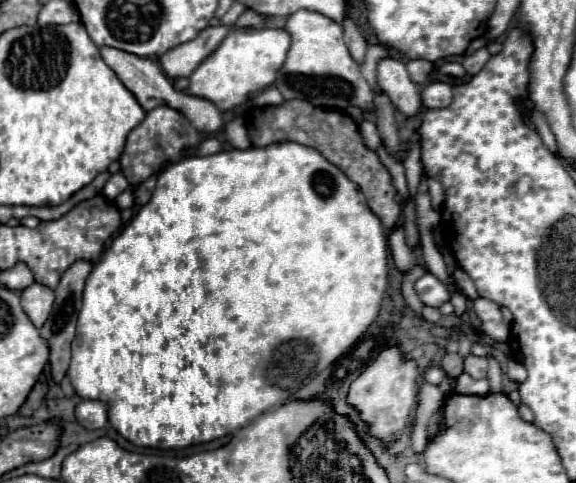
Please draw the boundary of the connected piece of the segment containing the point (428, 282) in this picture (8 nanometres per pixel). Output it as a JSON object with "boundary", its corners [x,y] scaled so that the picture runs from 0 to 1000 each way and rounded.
{"boundary":[[[738,563],[738,571],[731,571],[720,584],[719,596],[731,625],[741,634],[759,634],[762,638],[769,625],[776,625],[783,617],[783,605],[780,605],[776,588],[759,580],[745,563]]]}

